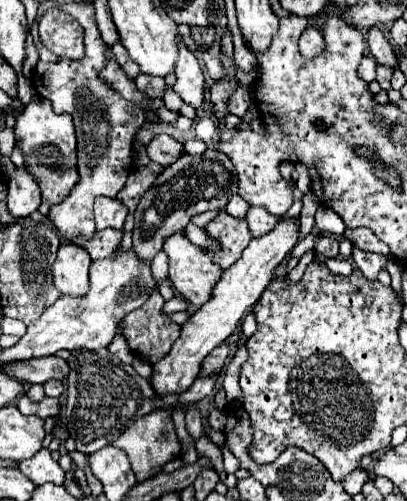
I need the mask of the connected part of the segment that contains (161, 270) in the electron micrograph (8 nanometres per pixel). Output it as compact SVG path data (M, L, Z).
M163 251L159 255L155 255L155 261L151 263L151 273L153 273L153 279L157 285L167 281L167 277L169 277L167 275L167 255Z

